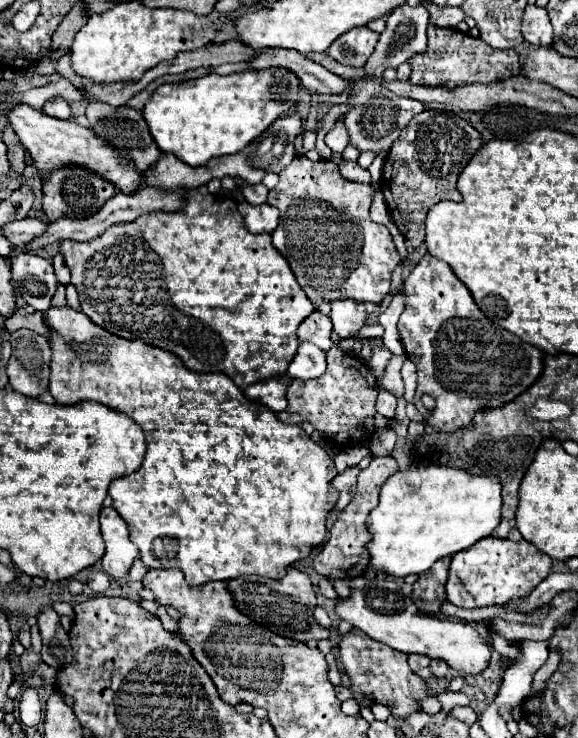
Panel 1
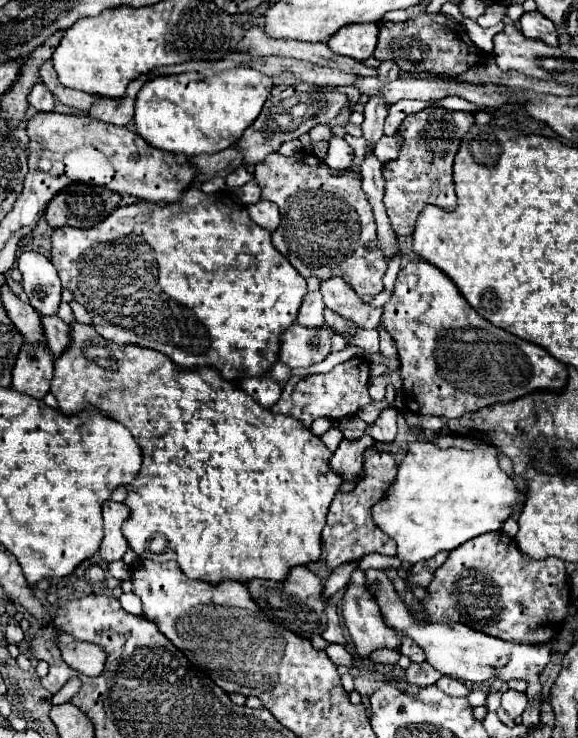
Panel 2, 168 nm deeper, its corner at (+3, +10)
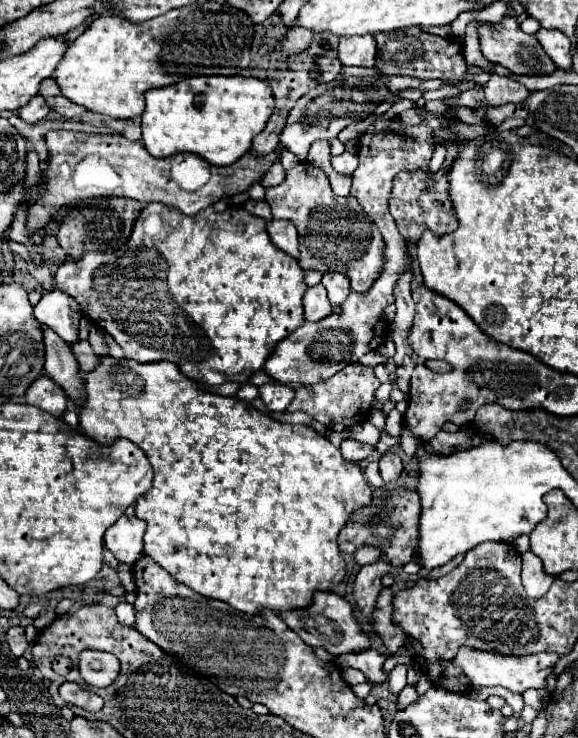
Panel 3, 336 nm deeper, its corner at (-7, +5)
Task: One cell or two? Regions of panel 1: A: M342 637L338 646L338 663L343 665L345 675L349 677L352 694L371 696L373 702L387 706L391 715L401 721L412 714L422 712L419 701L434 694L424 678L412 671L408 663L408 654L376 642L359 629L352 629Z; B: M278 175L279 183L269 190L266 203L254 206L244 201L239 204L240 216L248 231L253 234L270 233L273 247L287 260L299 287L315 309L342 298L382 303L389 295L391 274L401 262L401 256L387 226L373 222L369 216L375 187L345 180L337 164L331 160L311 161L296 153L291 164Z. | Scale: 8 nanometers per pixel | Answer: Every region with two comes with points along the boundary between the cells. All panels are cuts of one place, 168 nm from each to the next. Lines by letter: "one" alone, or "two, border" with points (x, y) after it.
A: one
B: two, border (266, 203), (273, 205), (279, 213), (277, 226), (270, 233)

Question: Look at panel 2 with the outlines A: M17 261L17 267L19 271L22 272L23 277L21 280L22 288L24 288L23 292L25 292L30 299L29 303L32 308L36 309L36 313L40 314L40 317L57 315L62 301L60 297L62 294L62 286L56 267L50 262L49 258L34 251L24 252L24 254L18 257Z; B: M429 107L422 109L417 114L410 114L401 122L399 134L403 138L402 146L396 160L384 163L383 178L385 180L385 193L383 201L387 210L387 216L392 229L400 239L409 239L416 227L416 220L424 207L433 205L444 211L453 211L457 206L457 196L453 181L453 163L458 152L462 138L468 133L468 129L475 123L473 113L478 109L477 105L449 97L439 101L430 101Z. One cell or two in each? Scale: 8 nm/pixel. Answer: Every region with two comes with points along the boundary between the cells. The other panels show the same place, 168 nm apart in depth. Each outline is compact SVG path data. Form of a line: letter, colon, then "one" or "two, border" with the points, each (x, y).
A: one
B: two, border (429, 107), (436, 105), (472, 113)

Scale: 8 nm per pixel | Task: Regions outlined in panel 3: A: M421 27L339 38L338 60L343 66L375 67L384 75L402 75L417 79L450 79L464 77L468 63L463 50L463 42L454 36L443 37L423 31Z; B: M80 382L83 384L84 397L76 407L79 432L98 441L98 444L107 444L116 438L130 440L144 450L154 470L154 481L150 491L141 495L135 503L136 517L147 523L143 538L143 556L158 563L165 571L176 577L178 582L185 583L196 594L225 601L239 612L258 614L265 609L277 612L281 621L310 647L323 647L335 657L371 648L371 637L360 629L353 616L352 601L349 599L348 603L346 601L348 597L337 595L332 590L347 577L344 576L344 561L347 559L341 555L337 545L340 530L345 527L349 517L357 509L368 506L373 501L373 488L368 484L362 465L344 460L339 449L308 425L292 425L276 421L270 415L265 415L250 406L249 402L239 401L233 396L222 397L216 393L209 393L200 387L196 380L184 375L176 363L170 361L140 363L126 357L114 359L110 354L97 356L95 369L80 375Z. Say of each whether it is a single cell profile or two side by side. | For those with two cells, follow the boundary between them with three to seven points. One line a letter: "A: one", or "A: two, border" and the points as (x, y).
A: two, border (374, 34), (376, 48), (375, 66)
B: two, border (331, 589), (317, 589), (311, 595), (310, 601), (304, 606), (290, 607), (277, 612)

